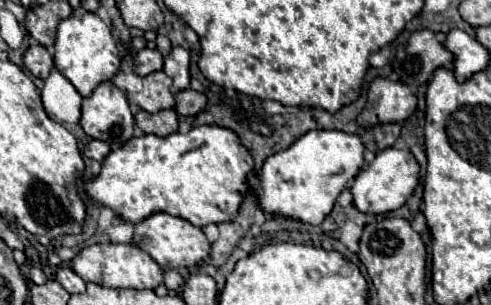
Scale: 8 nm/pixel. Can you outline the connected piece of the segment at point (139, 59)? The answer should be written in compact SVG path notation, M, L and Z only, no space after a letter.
M143 48L141 52L137 52L133 56L133 72L137 76L147 76L147 74L157 72L161 68L163 68L163 56L159 54L159 50Z

